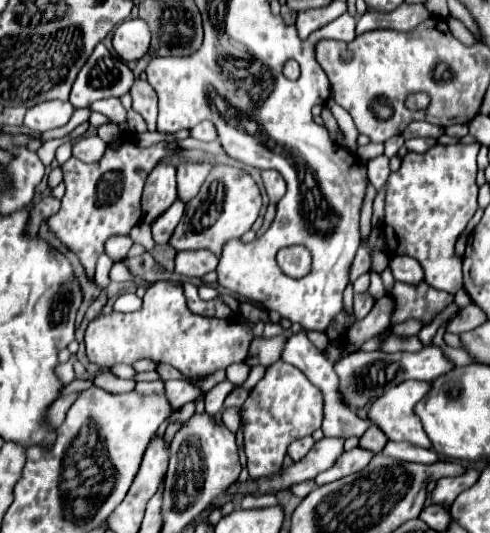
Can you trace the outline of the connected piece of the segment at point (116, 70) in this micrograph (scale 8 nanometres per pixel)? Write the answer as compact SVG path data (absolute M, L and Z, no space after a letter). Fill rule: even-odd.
M99 43L79 71L69 101L81 109L105 97L123 97L129 93L133 79L133 71L119 57L111 55L105 45Z

